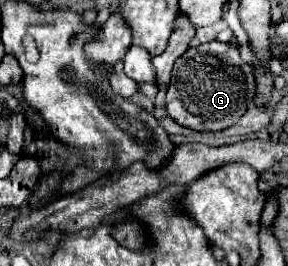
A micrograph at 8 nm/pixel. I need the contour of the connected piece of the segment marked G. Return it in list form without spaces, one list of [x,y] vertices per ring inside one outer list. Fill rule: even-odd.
[[[211,41],[187,49],[173,67],[167,91],[167,113],[195,131],[223,131],[235,125],[255,97],[253,65],[243,63],[235,43]]]

